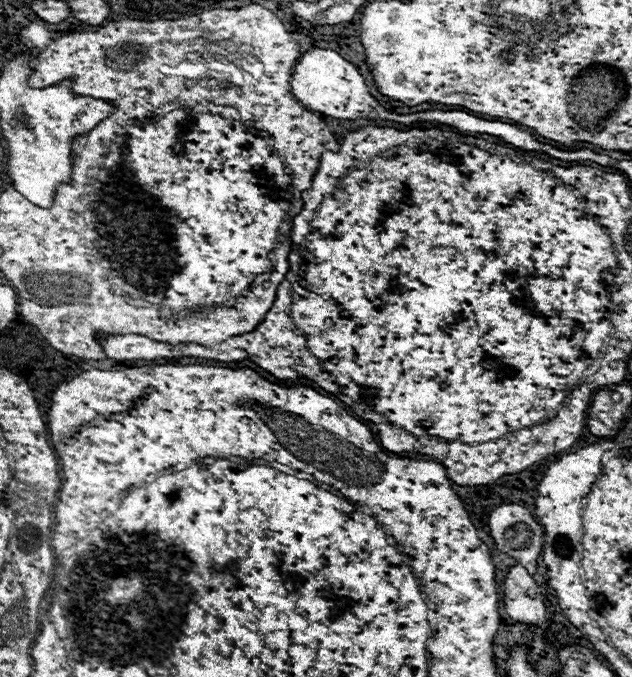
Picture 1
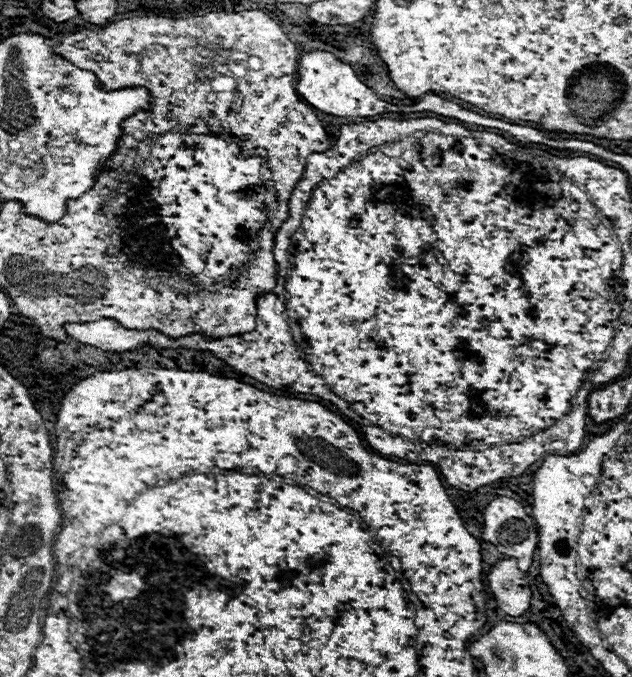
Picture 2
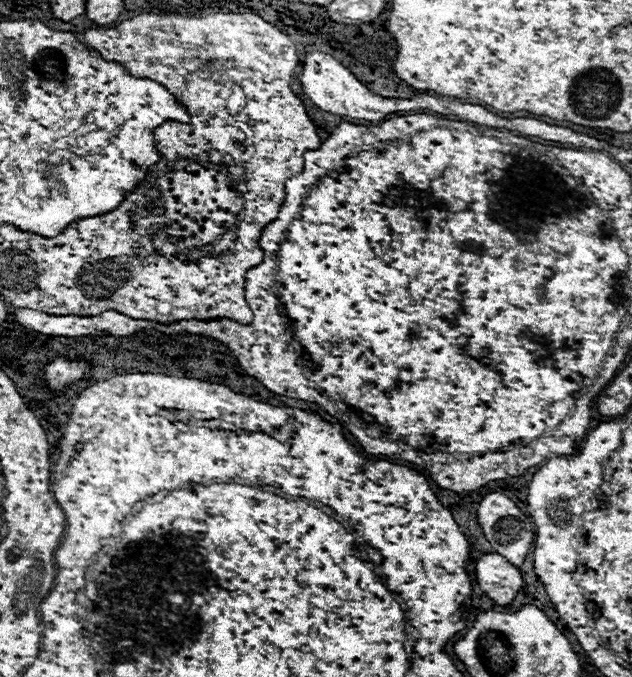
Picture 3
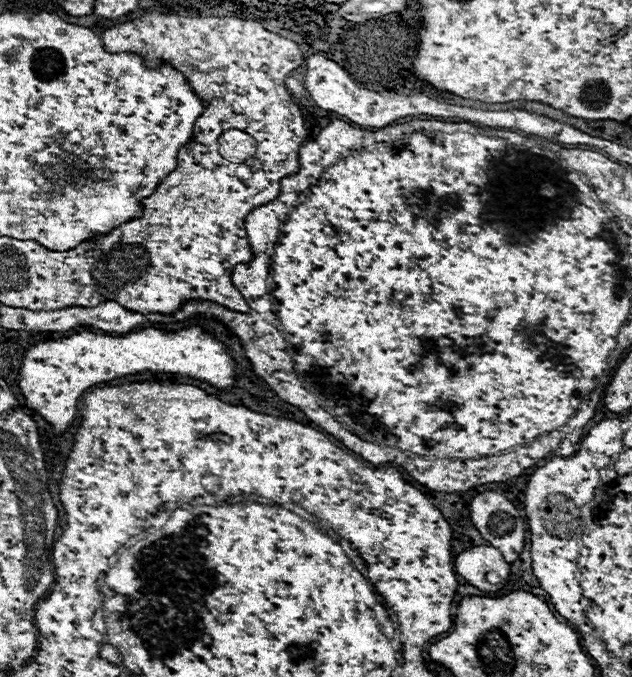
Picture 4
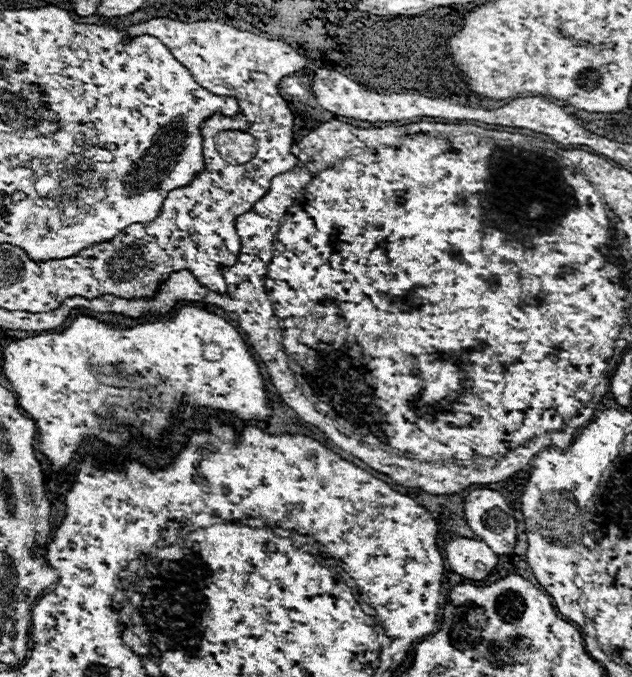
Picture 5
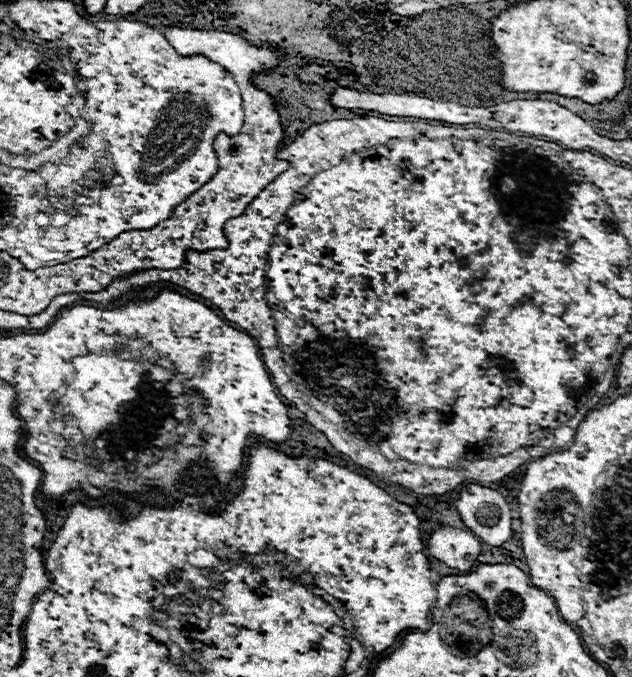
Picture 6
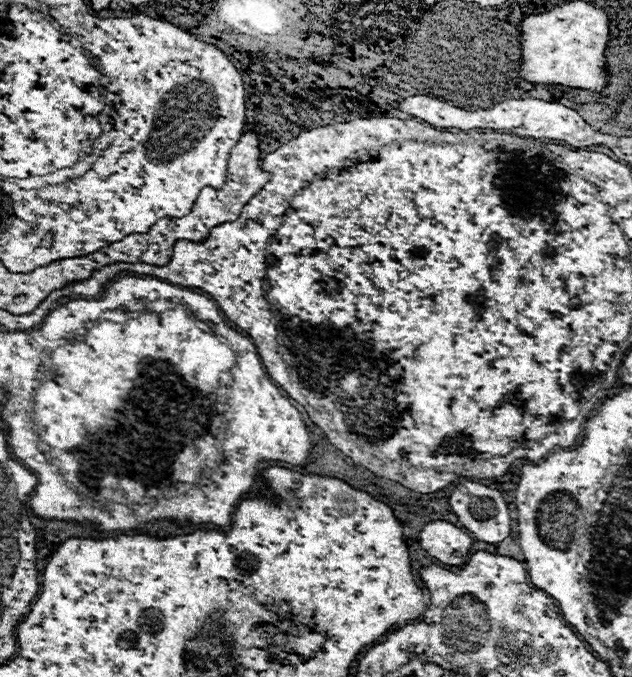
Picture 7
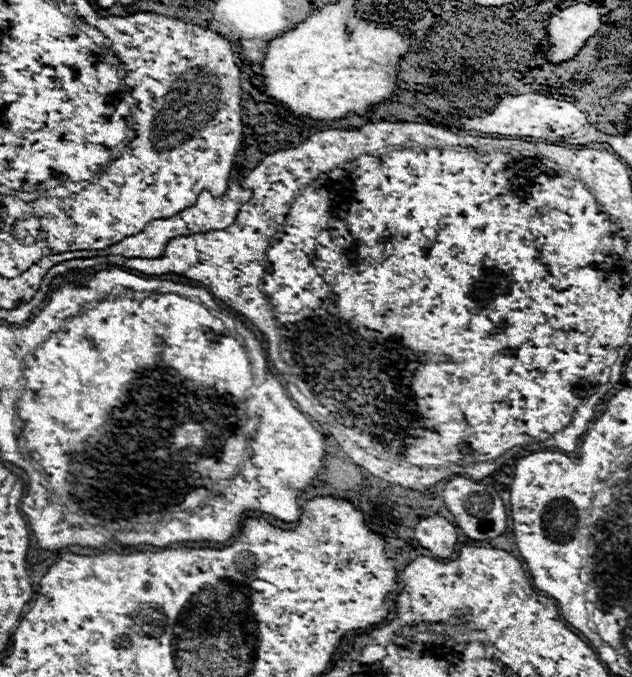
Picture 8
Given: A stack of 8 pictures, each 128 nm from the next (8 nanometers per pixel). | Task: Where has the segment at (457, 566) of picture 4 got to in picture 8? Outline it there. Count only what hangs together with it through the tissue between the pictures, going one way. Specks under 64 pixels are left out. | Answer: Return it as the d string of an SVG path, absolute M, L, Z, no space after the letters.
M442 516L422 518L414 528L414 538L438 558L450 558L456 550L456 528Z

